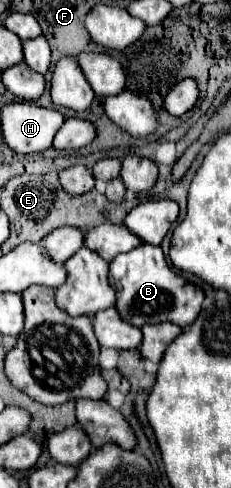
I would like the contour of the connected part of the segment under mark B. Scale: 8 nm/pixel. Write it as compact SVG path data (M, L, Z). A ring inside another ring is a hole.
M141 243L137 249L117 255L117 259L109 263L109 281L117 291L117 311L135 327L143 327L147 321L171 321L185 327L195 321L205 299L205 291L201 287L191 287L193 293L187 289L189 283L173 271L163 249L151 243Z

